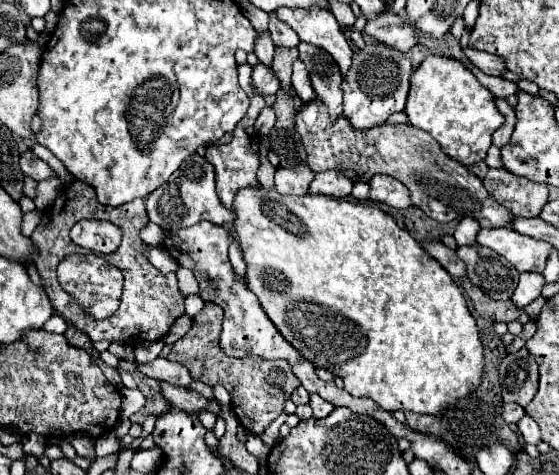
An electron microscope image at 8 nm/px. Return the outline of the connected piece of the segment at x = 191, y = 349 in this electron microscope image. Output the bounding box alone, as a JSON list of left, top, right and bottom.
[168,303,300,435]

